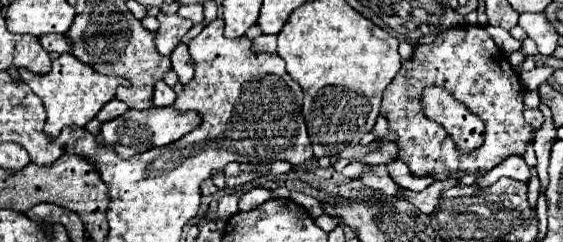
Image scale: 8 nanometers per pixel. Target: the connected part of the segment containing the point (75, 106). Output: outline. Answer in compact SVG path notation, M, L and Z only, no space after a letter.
M64 53L56 61L52 61L52 71L46 75L34 75L30 71L20 71L20 77L26 85L32 87L32 91L42 99L46 107L48 119L44 125L44 133L48 137L56 137L60 129L66 125L86 127L86 123L94 119L98 111L116 97L116 87L128 85L128 81L122 77L110 77L110 75L96 73L90 65L84 65L70 53Z

